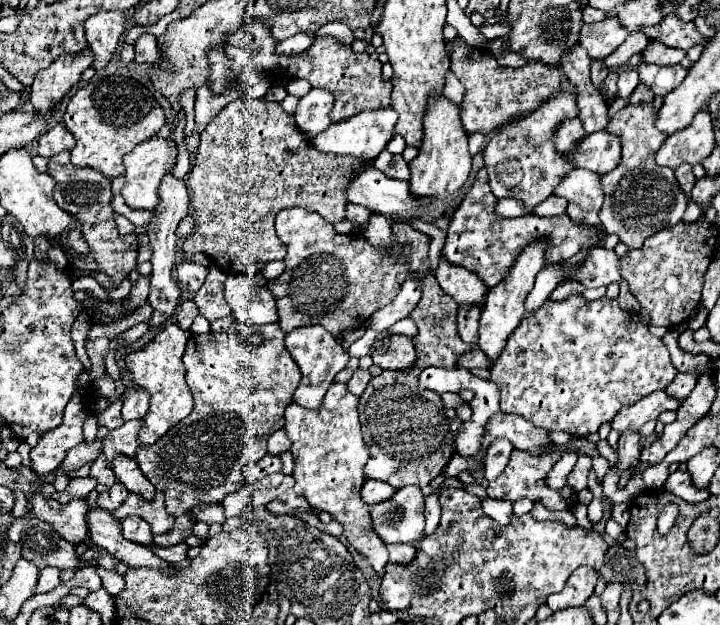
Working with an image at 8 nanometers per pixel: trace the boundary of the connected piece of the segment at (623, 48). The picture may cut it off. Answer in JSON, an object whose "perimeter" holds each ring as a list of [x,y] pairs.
{"perimeter":[[[636,31],[636,33],[630,33],[628,35],[628,39],[610,55],[610,57],[606,57],[604,59],[604,63],[608,65],[608,67],[622,67],[632,55],[636,55],[636,53],[642,53],[642,49],[646,47],[650,43],[650,39],[640,31]]]}

